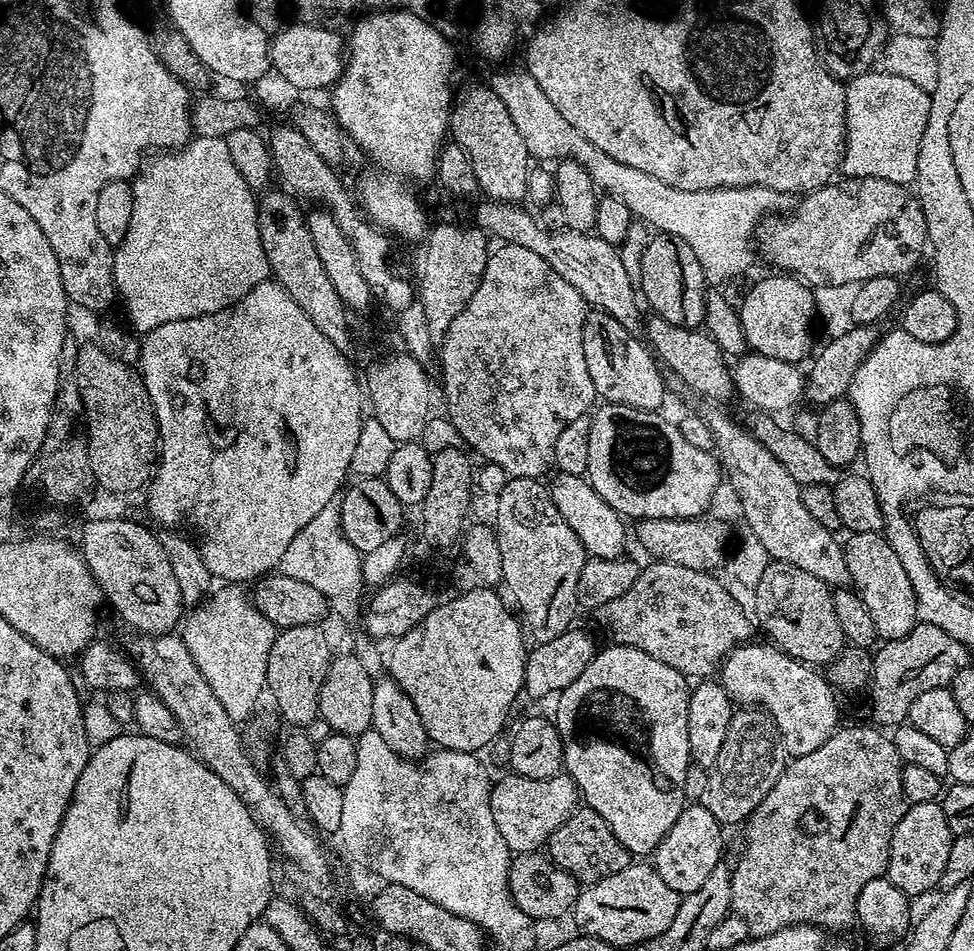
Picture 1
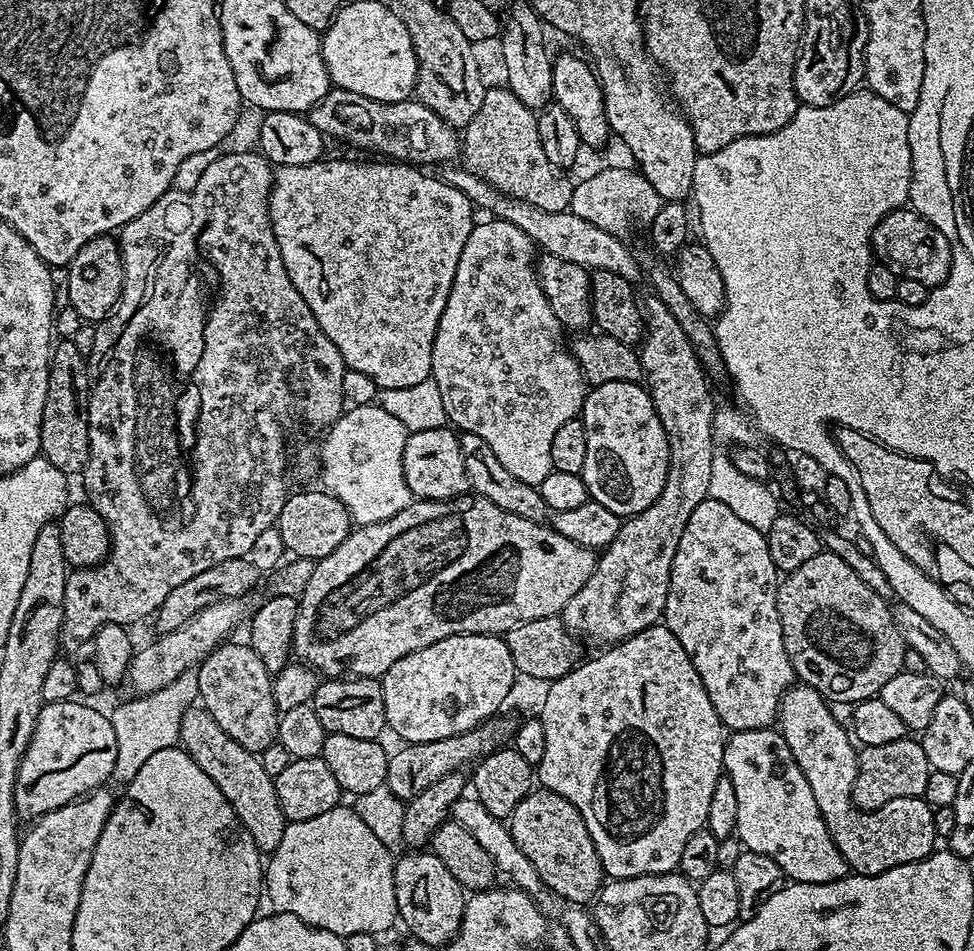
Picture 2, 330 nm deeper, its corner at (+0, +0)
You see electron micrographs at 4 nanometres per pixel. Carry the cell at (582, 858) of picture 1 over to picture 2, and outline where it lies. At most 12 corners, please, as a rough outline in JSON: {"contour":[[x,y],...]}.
{"contour":[[537,787],[514,806],[518,850],[570,904],[606,883],[582,814]]}

